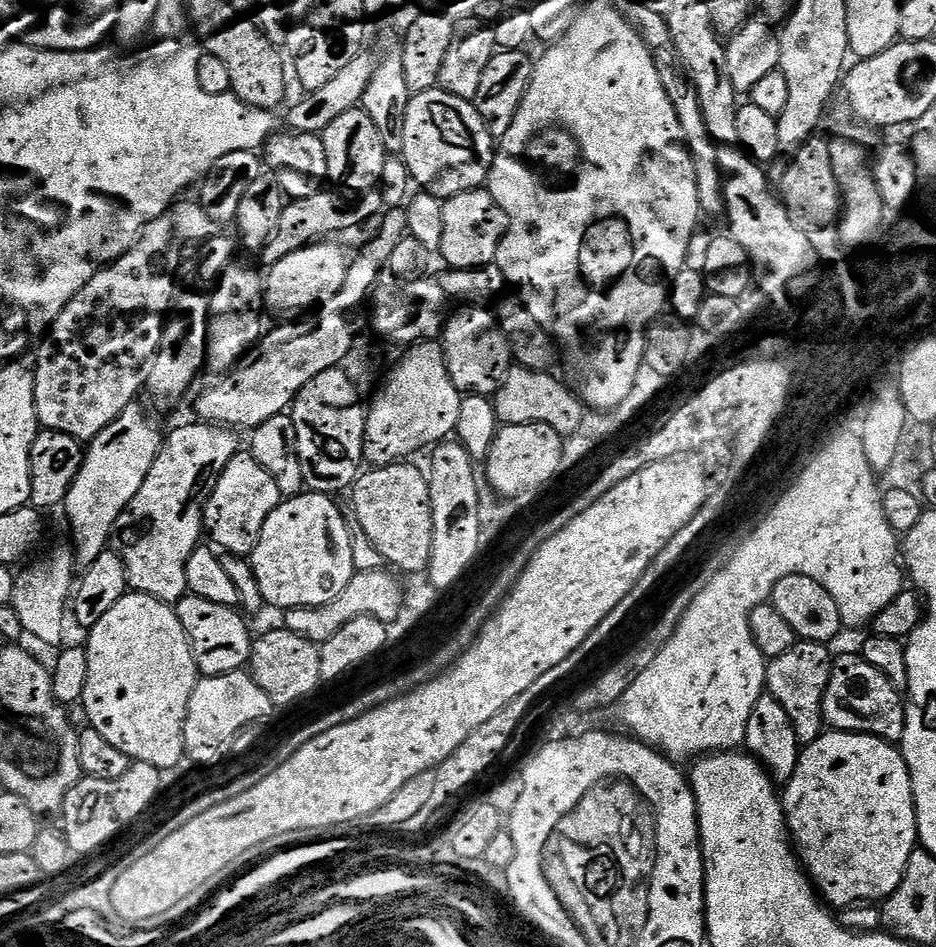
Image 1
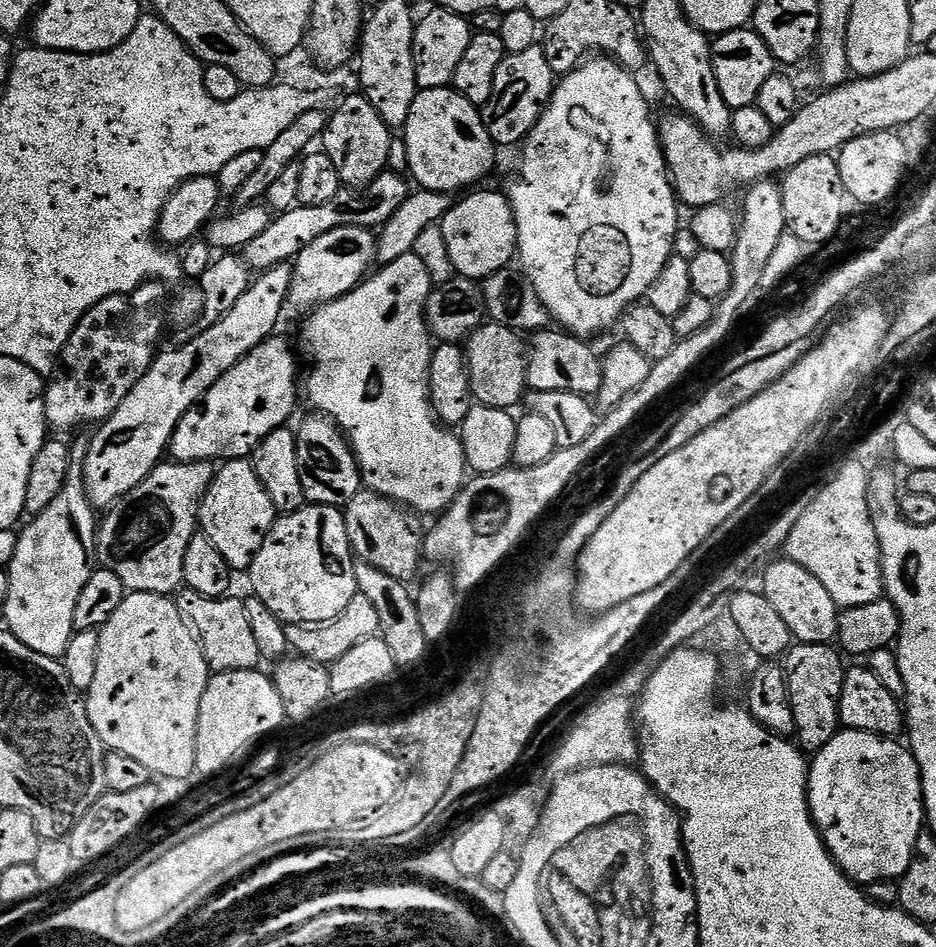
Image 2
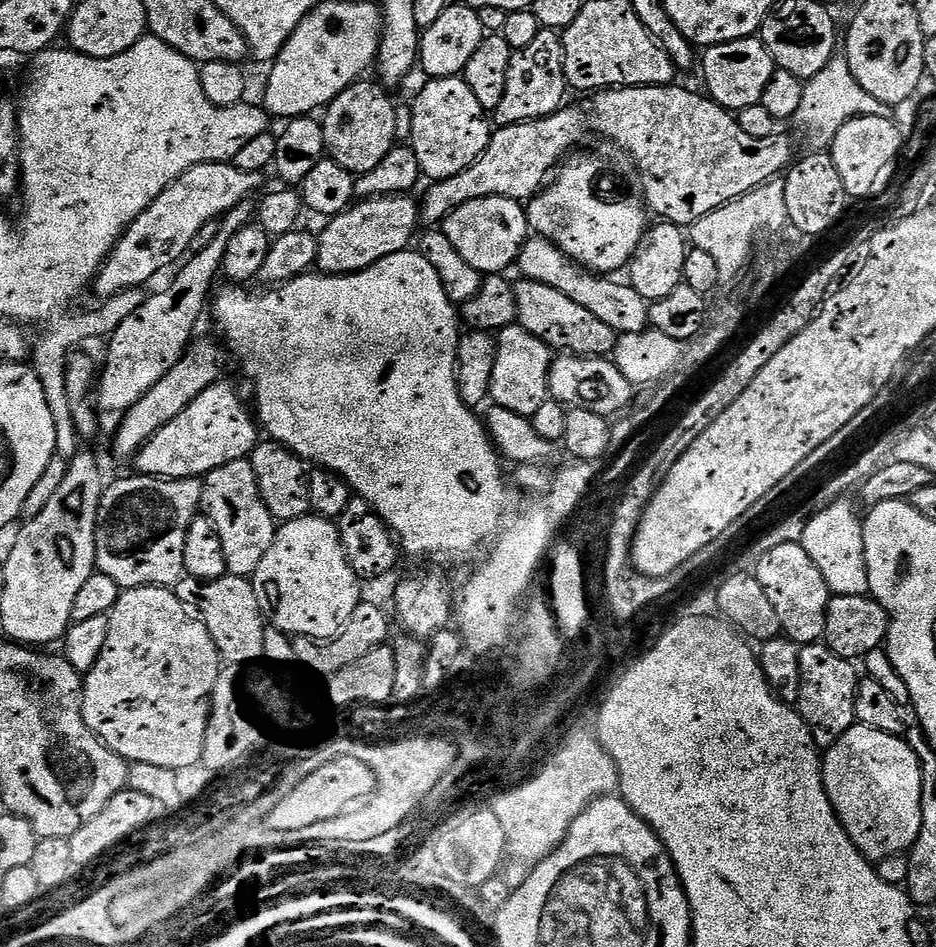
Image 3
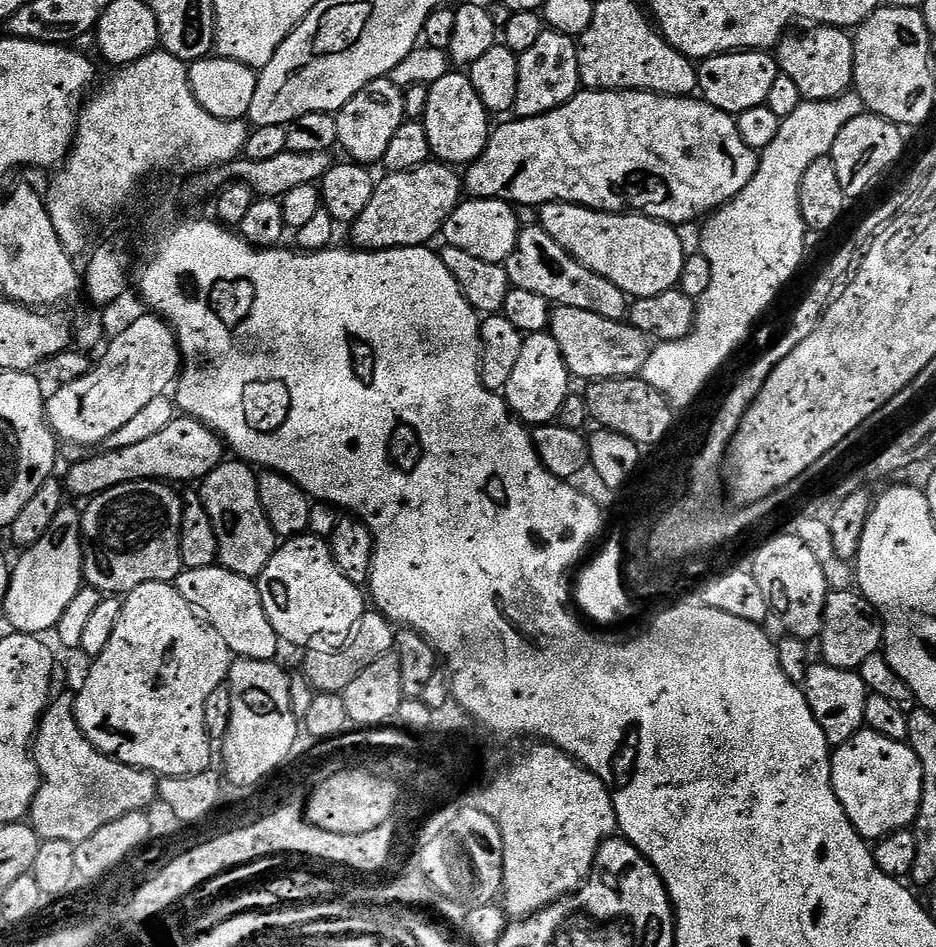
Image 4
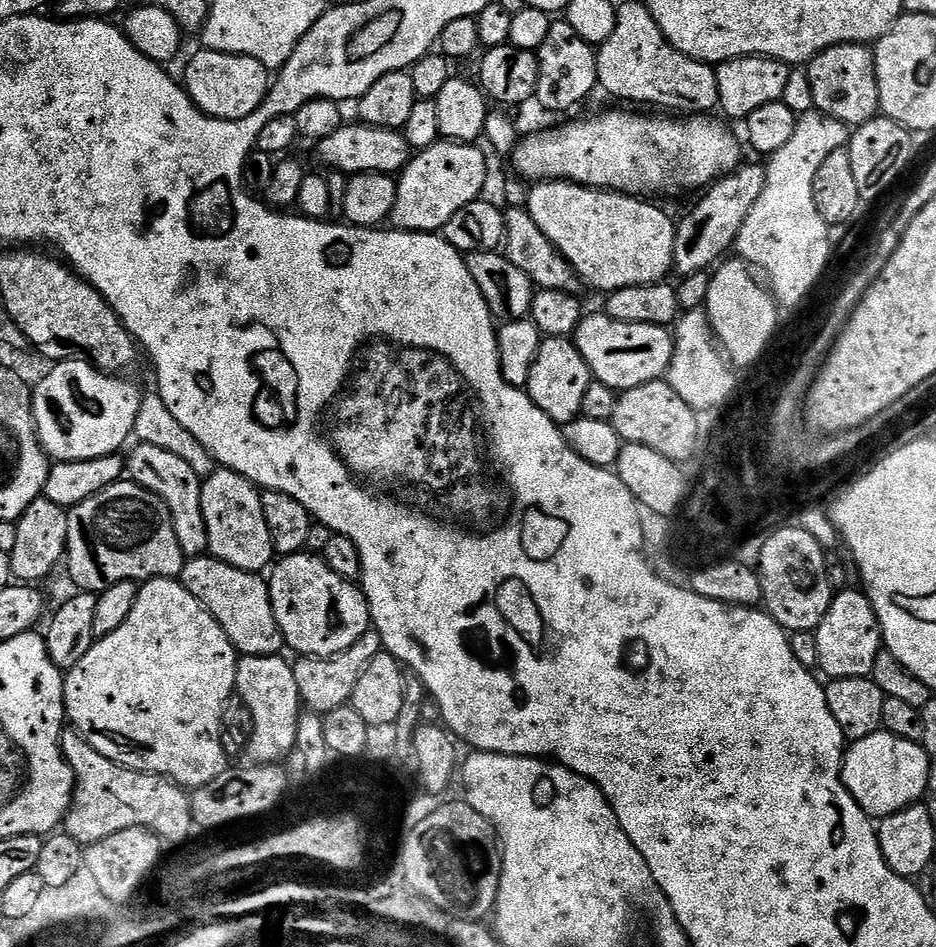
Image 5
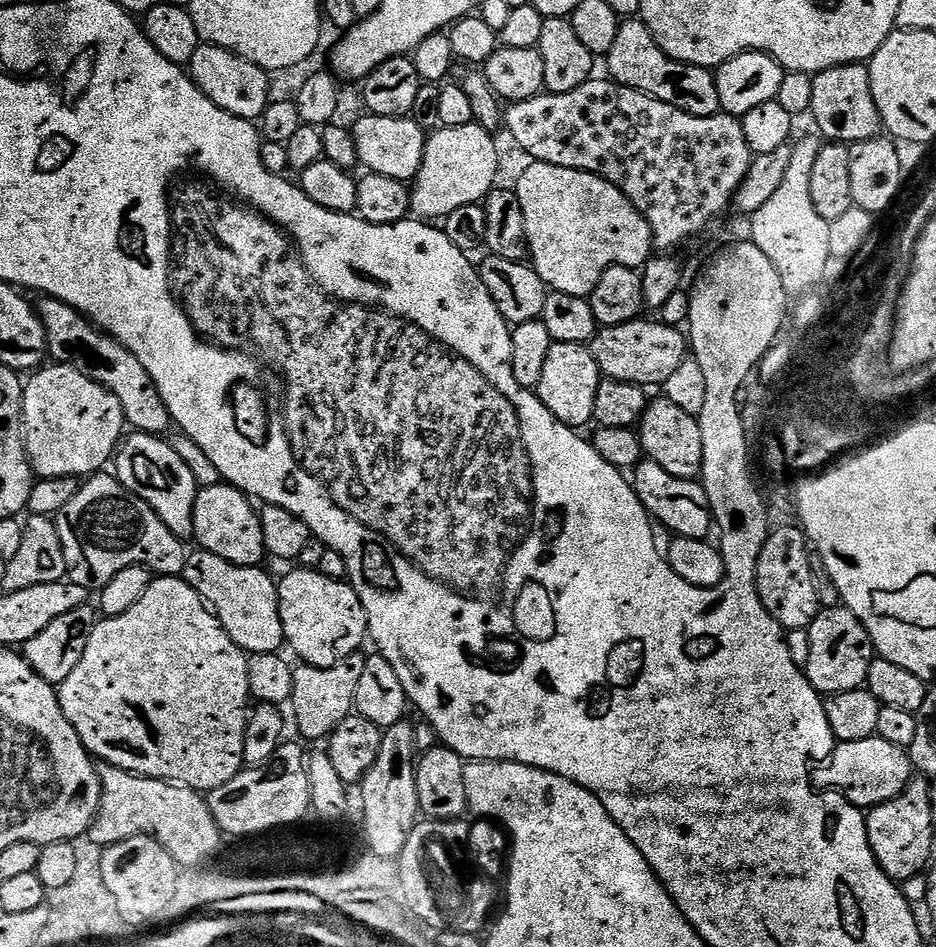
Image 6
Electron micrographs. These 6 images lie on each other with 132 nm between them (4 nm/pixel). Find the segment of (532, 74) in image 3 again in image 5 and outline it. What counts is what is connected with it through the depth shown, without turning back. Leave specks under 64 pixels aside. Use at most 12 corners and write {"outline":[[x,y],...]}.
{"outline":[[557,19],[537,48],[535,103],[568,112],[597,91],[597,49]]}

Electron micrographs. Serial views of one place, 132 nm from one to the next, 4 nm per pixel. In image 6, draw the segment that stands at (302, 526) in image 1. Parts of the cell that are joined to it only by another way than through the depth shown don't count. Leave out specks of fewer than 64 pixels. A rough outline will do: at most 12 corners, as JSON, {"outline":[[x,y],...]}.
{"outline":[[299,566],[278,580],[287,647],[315,668],[361,651],[351,584]]}

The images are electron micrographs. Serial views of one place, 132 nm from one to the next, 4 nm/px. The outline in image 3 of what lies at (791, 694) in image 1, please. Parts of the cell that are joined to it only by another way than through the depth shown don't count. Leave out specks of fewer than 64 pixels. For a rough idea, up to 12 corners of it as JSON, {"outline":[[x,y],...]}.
{"outline":[[805,644],[798,711],[826,750],[856,718],[857,665]]}

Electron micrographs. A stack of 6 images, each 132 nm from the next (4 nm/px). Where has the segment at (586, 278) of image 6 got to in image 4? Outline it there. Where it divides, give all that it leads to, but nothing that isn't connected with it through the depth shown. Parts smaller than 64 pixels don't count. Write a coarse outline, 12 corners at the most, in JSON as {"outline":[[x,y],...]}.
{"outline":[[543,205],[539,227],[629,298],[680,283],[665,220]]}

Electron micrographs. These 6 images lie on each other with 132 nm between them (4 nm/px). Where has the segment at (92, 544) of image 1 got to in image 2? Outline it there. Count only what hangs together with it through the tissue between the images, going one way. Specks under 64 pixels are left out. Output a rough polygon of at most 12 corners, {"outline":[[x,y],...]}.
{"outline":[[292,264],[206,334],[161,351],[95,429],[97,509],[165,459],[180,419],[277,331]]}

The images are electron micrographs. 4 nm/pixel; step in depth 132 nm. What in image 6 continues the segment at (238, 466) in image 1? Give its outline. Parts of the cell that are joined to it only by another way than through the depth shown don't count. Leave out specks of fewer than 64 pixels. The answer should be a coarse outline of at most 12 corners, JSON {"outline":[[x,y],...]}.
{"outline":[[227,482],[200,488],[195,543],[251,568],[266,560],[253,501]]}

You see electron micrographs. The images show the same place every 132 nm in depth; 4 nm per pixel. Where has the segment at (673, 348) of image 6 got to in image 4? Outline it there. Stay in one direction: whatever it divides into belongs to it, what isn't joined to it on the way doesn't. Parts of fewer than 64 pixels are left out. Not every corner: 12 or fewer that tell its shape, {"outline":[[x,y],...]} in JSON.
{"outline":[[553,307],[583,382],[639,377],[653,350],[632,323]]}

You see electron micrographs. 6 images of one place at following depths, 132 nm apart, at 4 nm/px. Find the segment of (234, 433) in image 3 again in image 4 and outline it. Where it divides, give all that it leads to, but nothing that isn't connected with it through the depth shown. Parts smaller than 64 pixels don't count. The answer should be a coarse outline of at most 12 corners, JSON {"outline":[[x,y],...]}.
{"outline":[[192,416],[68,472],[91,498],[139,480],[203,481],[226,445]]}

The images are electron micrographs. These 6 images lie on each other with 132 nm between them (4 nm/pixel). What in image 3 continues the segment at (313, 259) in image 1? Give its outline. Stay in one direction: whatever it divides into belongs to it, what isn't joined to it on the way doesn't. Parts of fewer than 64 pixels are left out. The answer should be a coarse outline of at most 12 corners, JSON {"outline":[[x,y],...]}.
{"outline":[[408,194],[327,221],[315,267],[349,276],[403,252],[421,223]]}

